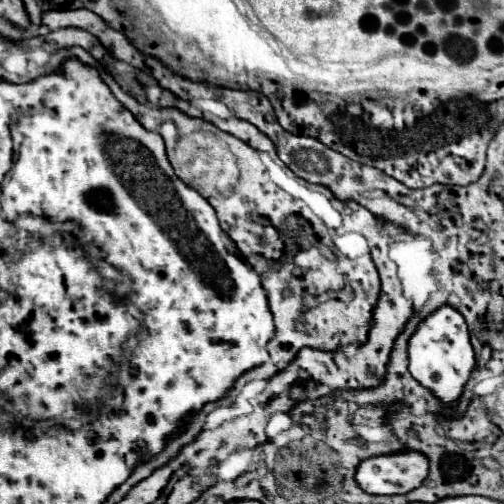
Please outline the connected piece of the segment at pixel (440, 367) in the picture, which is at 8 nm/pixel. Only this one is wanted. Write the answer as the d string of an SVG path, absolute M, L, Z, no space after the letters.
M445 305L421 321L419 329L409 339L409 371L411 375L441 401L443 407L453 409L461 395L471 371L475 369L475 351L469 341L469 329L459 311Z

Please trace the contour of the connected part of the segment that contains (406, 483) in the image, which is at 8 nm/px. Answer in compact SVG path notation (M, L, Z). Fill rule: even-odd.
M405 451L361 461L357 483L371 495L395 495L417 489L427 477L429 461L421 453Z

